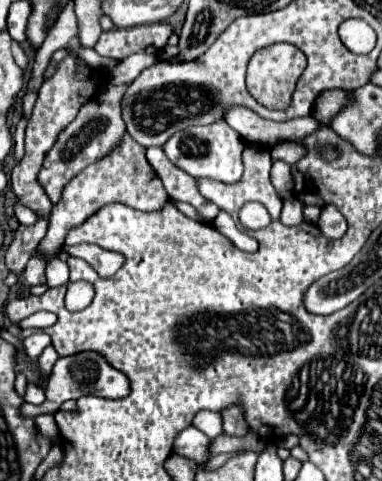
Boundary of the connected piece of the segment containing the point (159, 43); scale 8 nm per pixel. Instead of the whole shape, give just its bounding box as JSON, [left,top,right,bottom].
[93,22,173,61]

